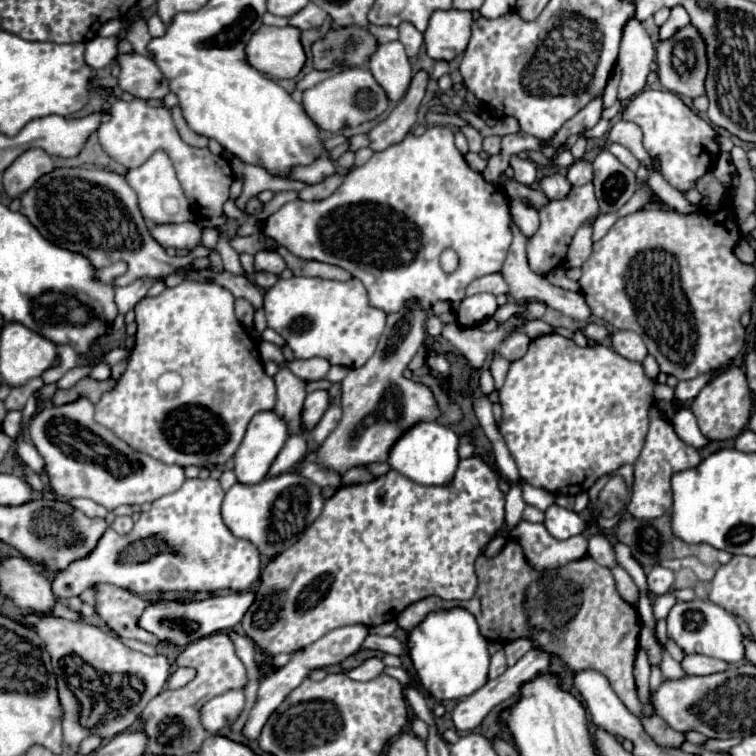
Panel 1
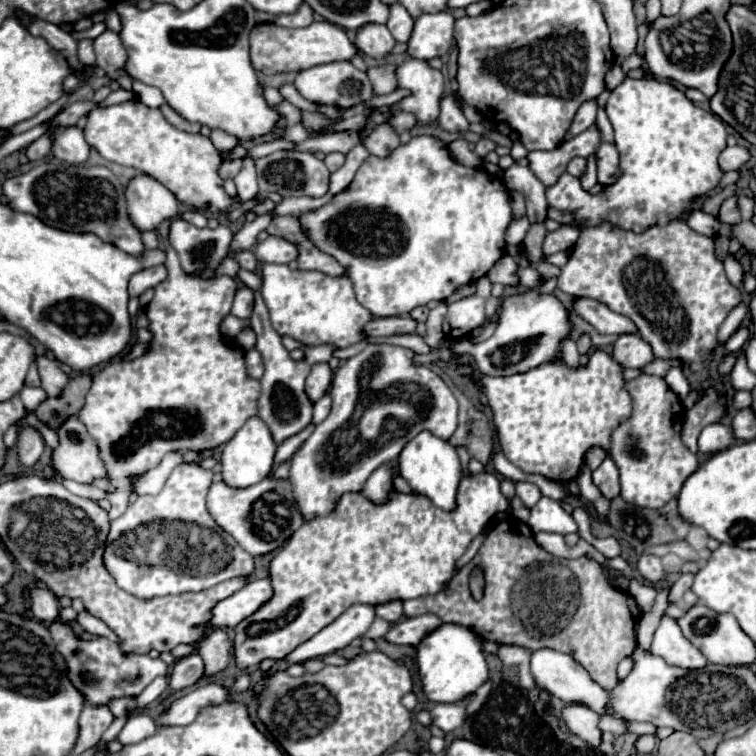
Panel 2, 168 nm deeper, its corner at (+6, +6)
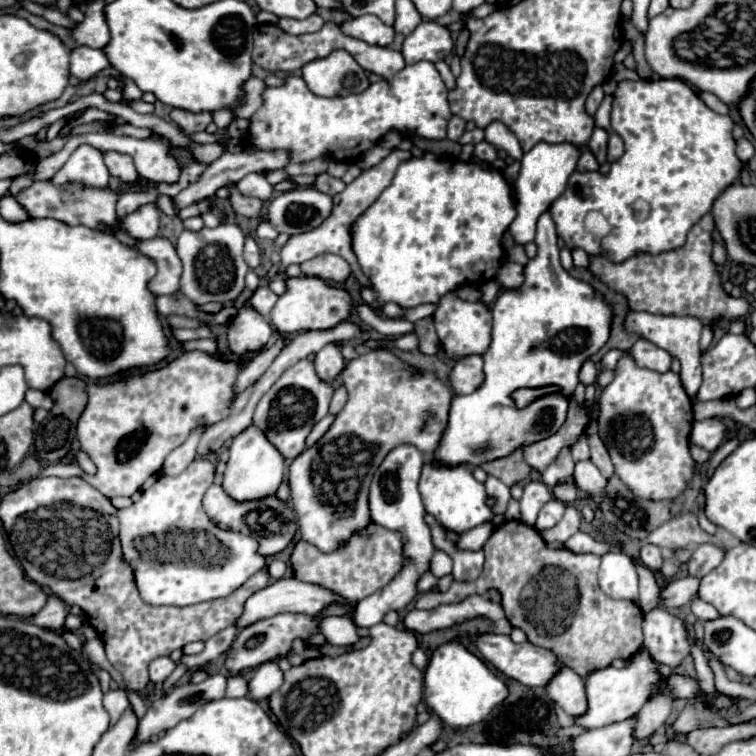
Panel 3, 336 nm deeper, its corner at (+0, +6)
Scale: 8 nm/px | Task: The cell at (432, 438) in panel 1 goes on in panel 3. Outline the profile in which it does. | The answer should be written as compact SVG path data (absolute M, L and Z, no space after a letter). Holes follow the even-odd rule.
M426 460L422 466L418 490L422 494L426 512L434 514L434 518L448 530L464 534L472 526L492 518L492 510L486 506L484 484L472 476L472 470L468 470L468 466L436 466L436 462Z

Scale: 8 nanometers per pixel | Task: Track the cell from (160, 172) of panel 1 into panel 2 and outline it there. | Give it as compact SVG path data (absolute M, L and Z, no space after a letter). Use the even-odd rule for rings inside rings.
M138 176L128 184L126 210L140 232L156 230L164 218L174 218L178 214L178 200L158 180Z

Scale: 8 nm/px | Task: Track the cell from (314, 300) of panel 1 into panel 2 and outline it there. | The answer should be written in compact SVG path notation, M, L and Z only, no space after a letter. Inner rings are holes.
M262 264L262 298L268 306L274 330L280 336L292 336L304 344L334 344L338 348L352 346L366 338L362 326L372 314L356 300L348 276L330 278L318 272L290 270L286 264Z

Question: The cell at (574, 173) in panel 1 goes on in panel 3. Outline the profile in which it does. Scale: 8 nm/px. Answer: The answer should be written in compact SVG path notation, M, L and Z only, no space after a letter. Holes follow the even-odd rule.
M584 150L580 160L578 160L578 172L588 172L588 170L598 170L598 162L590 150Z

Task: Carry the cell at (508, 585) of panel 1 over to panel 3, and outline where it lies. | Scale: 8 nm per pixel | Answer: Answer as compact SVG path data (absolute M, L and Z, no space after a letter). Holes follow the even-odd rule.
M510 520L494 528L484 546L484 556L484 570L474 582L454 580L446 592L430 590L418 594L414 606L418 610L432 610L440 604L462 602L470 594L478 594L478 588L496 588L502 596L502 608L508 622L514 628L524 630L528 642L534 646L552 650L582 678L594 670L610 666L616 658L632 658L632 654L640 650L644 640L644 614L632 600L614 600L600 590L596 580L600 558L596 558L596 554L574 554L566 548L550 550L540 532L536 532L532 526Z

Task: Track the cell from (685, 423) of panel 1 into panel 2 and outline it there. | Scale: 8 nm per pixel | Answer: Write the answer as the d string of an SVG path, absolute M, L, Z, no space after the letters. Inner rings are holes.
M714 422L714 424L708 424L708 426L700 432L698 448L700 448L700 452L704 452L704 454L712 454L712 452L718 452L718 450L728 448L732 442L734 442L732 428L726 426L726 424L722 424L722 422Z

